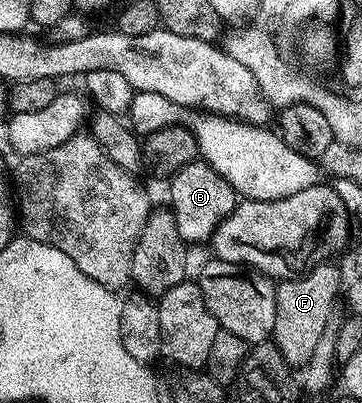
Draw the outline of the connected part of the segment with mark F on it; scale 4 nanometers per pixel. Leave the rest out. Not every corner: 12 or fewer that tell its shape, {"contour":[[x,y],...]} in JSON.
{"contour":[[329,260],[276,283],[271,341],[308,367],[341,290]]}

